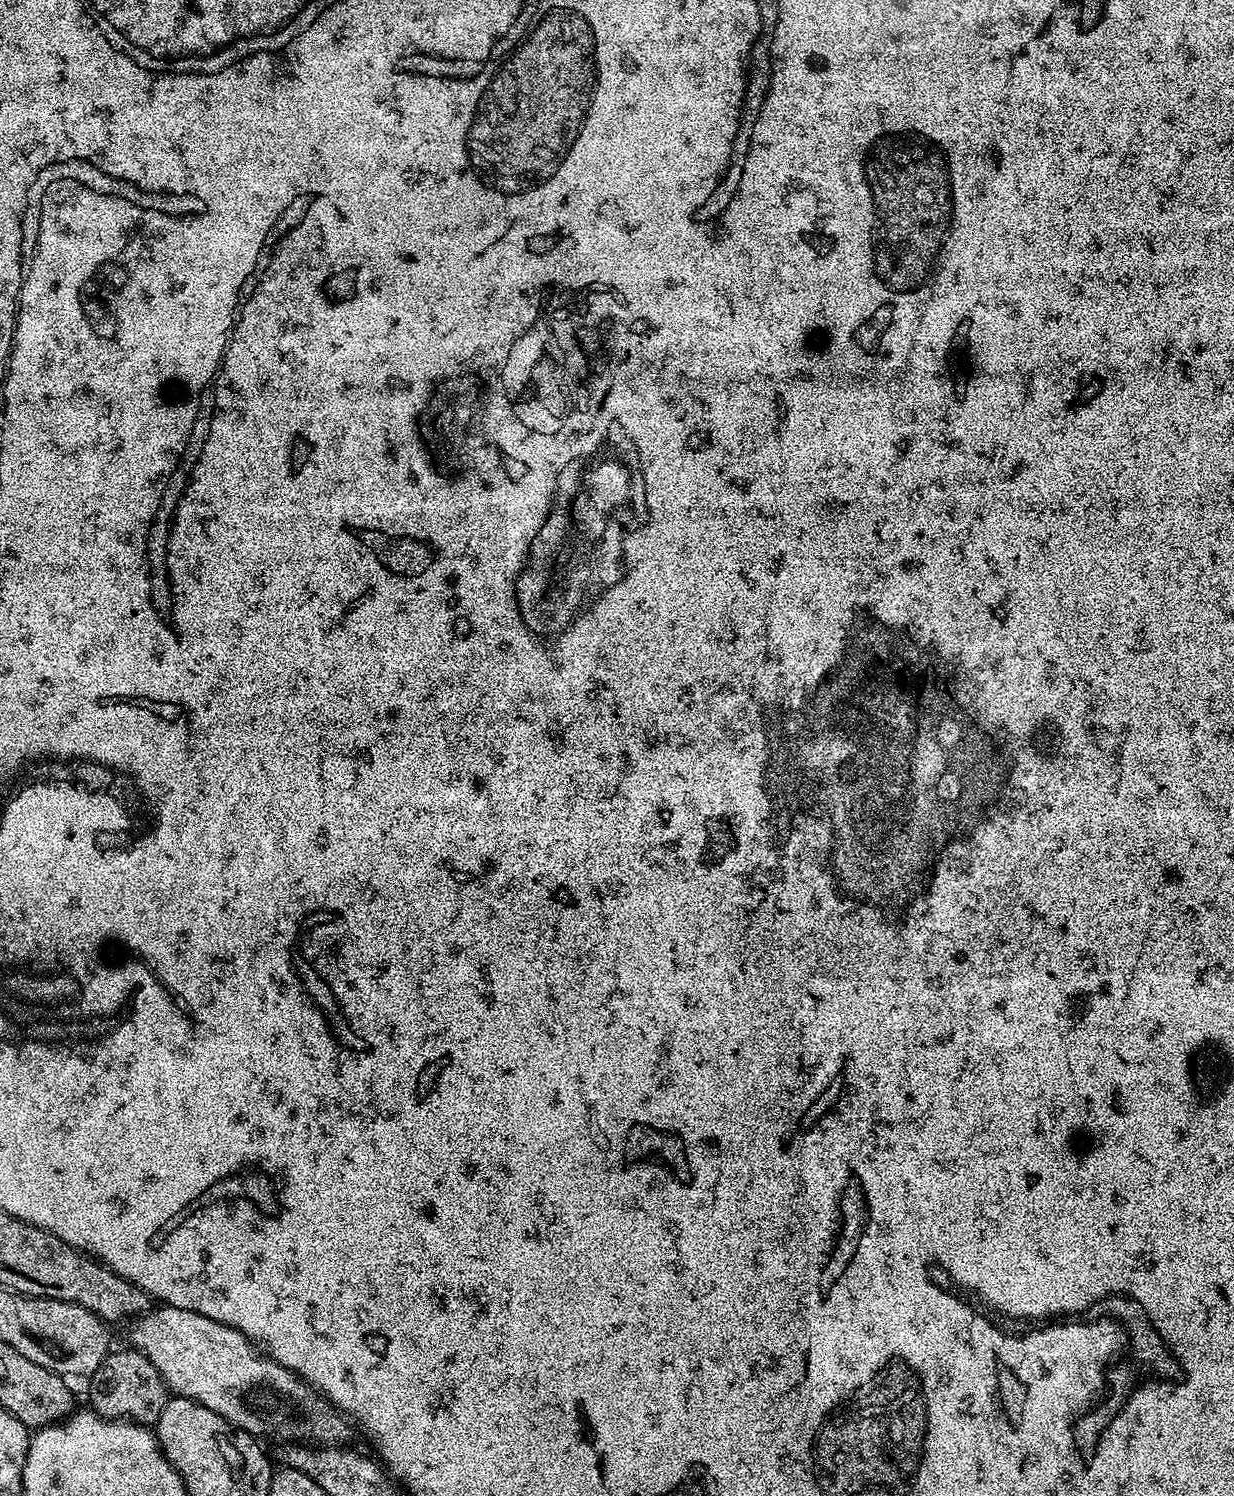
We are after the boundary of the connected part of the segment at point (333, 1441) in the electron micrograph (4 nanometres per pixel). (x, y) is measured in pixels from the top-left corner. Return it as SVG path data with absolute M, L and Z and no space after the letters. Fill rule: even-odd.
M167 1306L157 1309L157 1312L146 1312L131 1325L133 1328L130 1344L157 1367L159 1374L168 1384L169 1393L185 1396L206 1406L206 1410L214 1410L214 1414L226 1418L226 1422L257 1438L278 1436L280 1440L295 1440L314 1446L340 1446L347 1441L344 1439L348 1436L349 1417L336 1411L295 1372L261 1351L246 1334L190 1310Z

